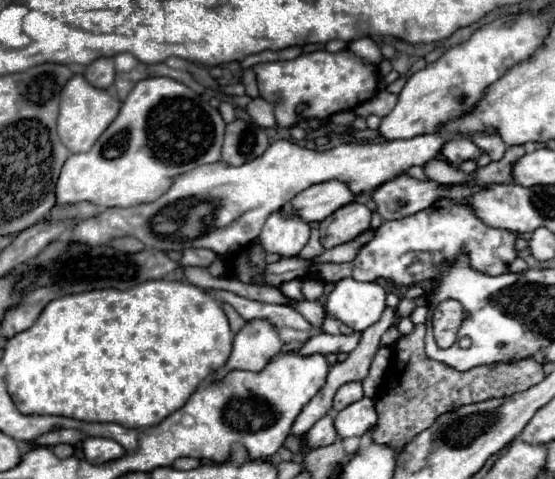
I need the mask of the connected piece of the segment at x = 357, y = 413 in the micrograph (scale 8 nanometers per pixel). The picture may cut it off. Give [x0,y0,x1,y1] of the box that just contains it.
[334,398,376,438]

